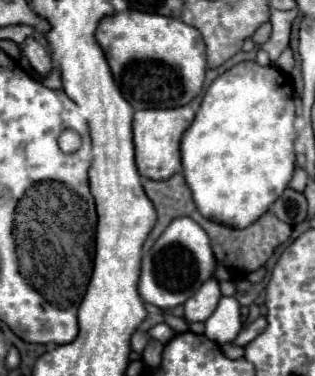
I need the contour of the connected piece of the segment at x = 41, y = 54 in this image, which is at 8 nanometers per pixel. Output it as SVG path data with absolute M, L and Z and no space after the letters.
M26 39L24 45L22 45L22 51L24 51L24 55L28 57L32 69L34 69L42 79L46 79L48 73L52 71L52 59L50 59L48 51L46 51L36 39Z

